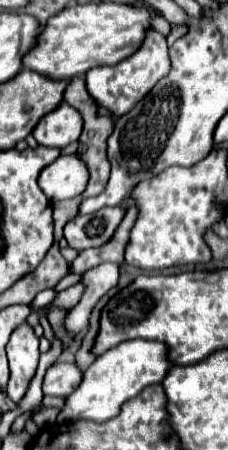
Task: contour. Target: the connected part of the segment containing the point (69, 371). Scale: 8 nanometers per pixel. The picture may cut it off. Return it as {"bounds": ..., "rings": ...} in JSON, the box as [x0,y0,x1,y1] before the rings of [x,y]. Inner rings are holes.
{"bounds":[42,362,82,398],"rings":[[[56,362],[46,370],[42,390],[44,390],[44,396],[66,398],[78,388],[80,382],[82,382],[82,372],[74,364]]]}

